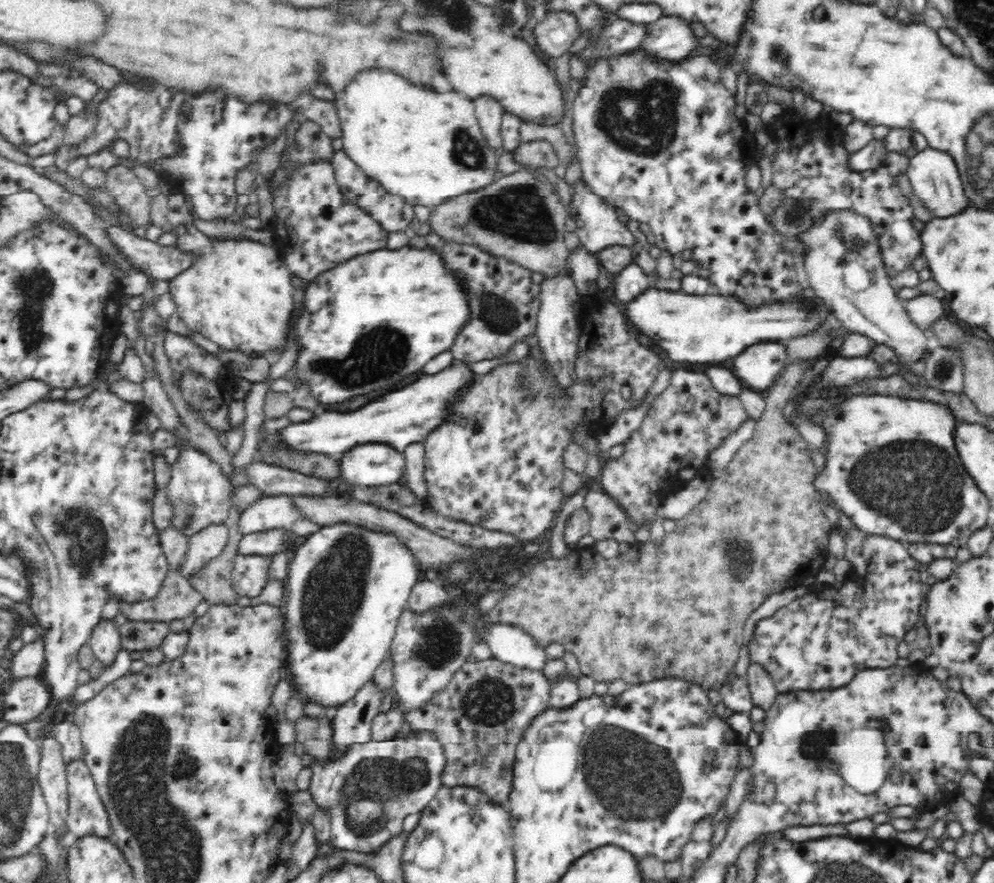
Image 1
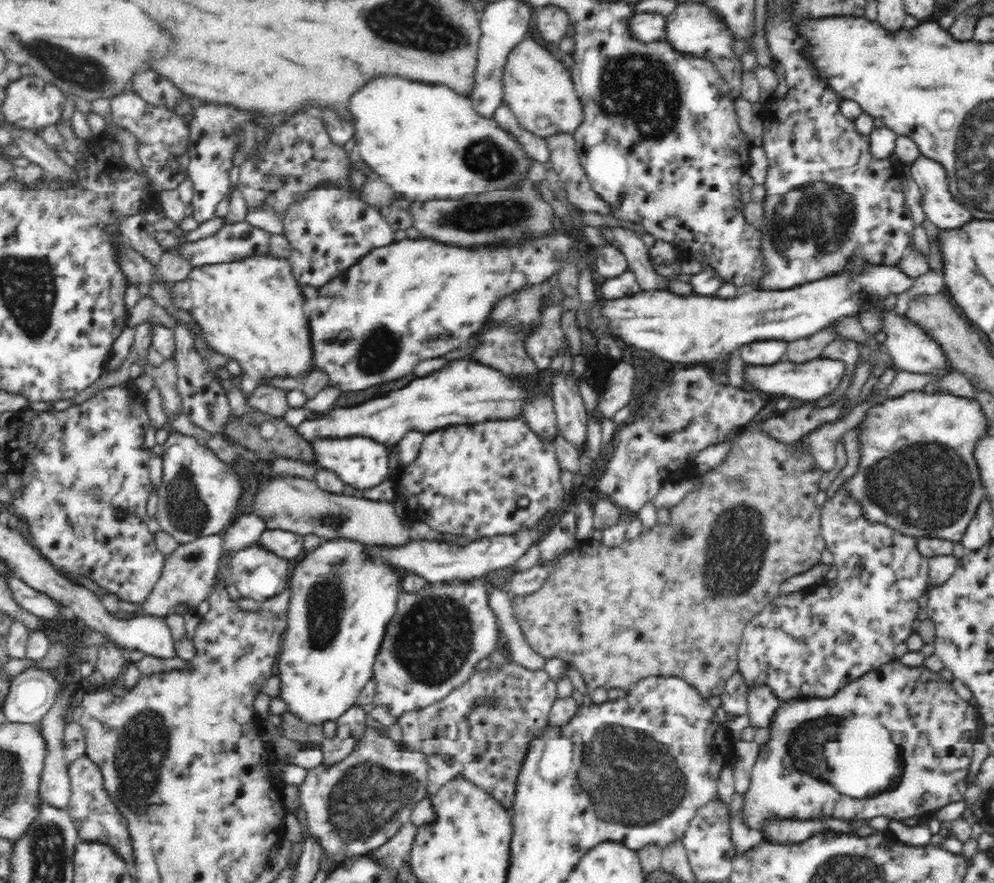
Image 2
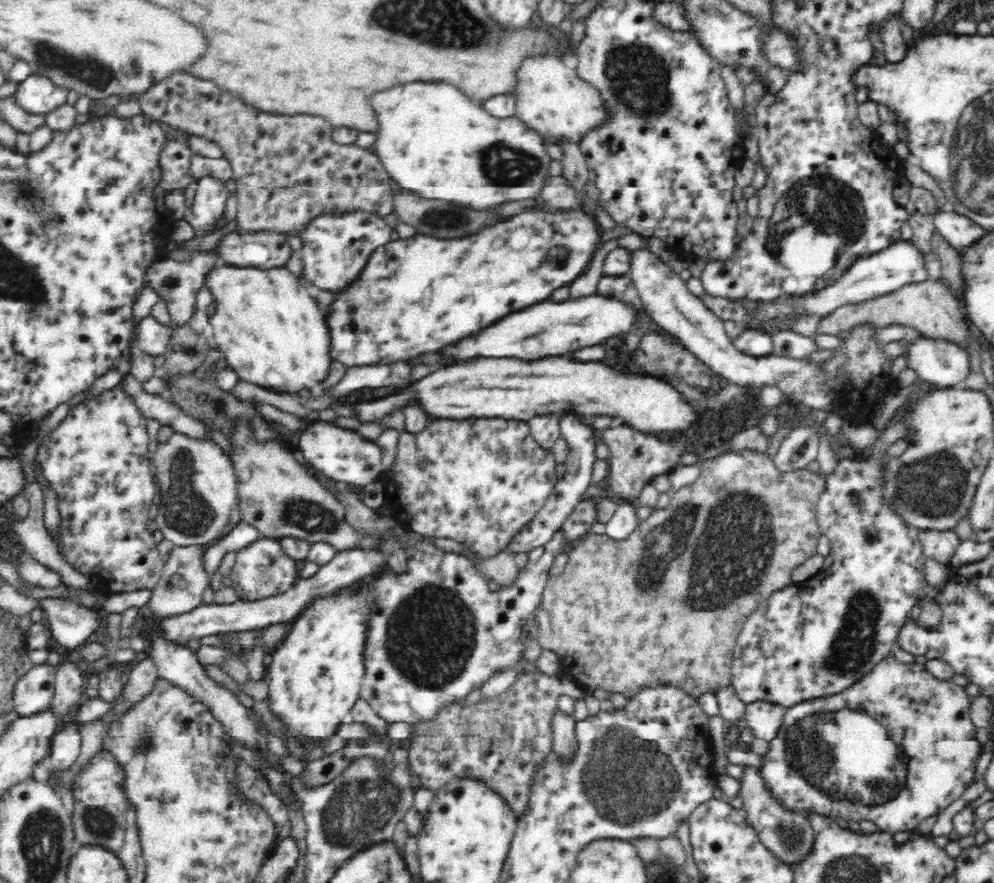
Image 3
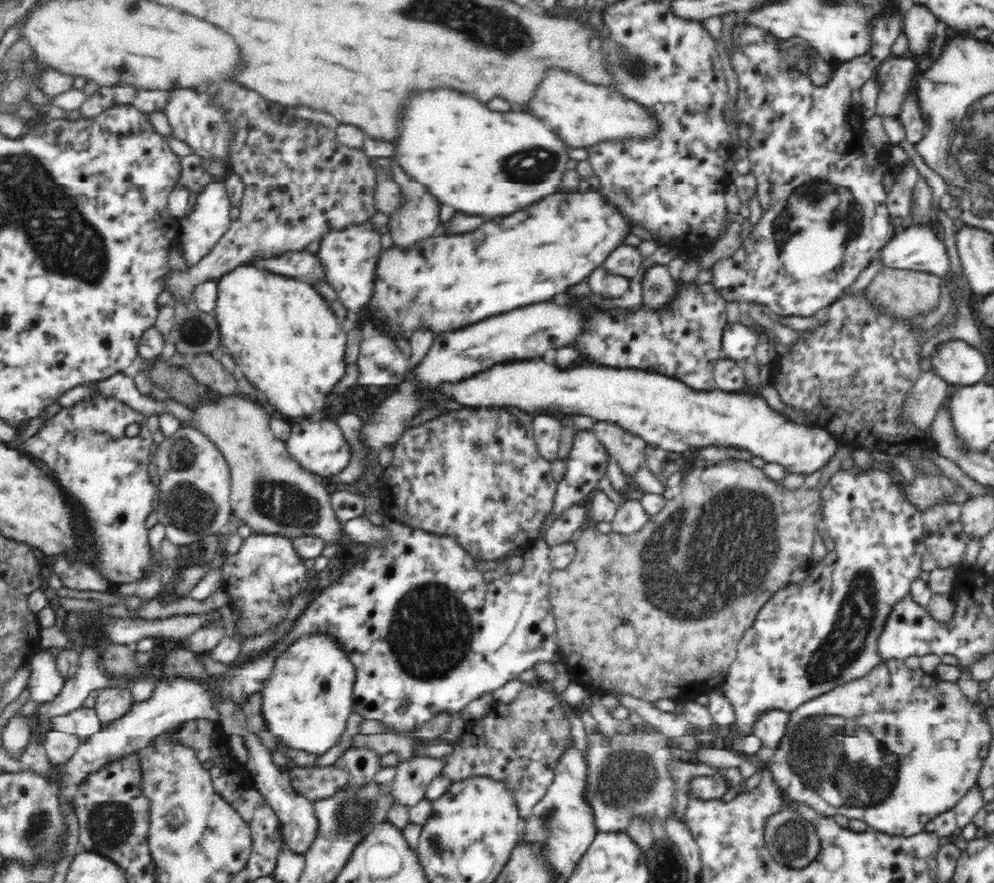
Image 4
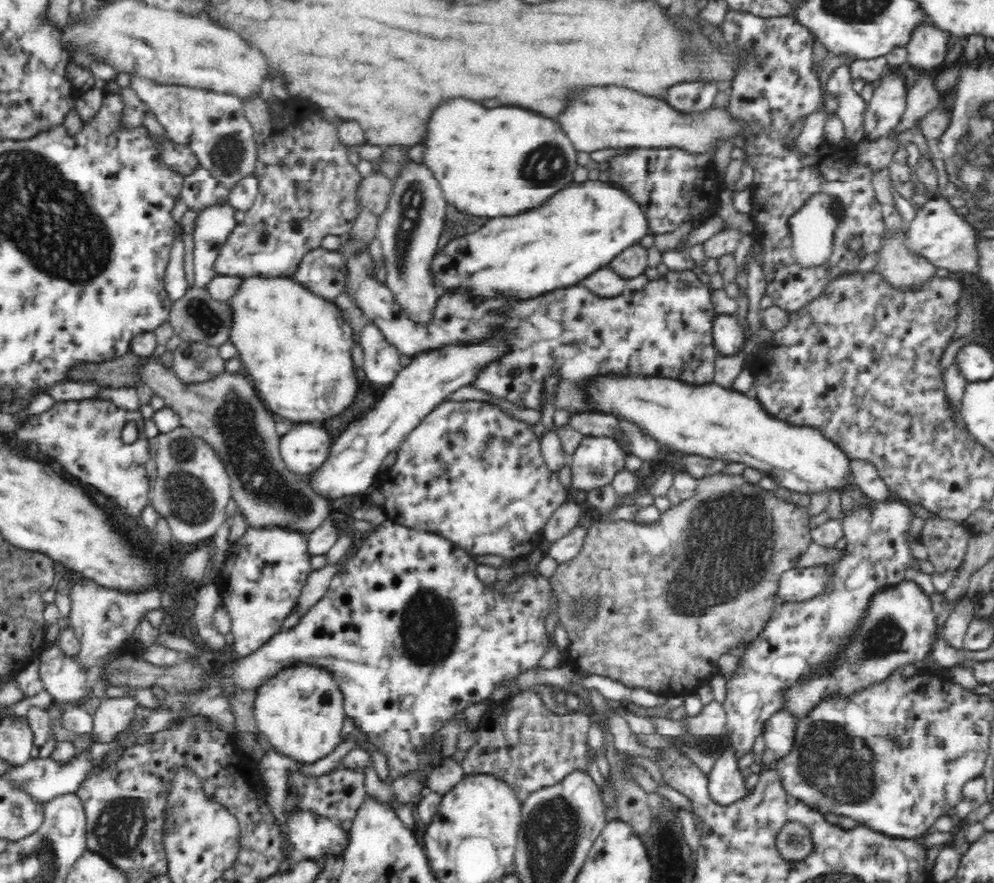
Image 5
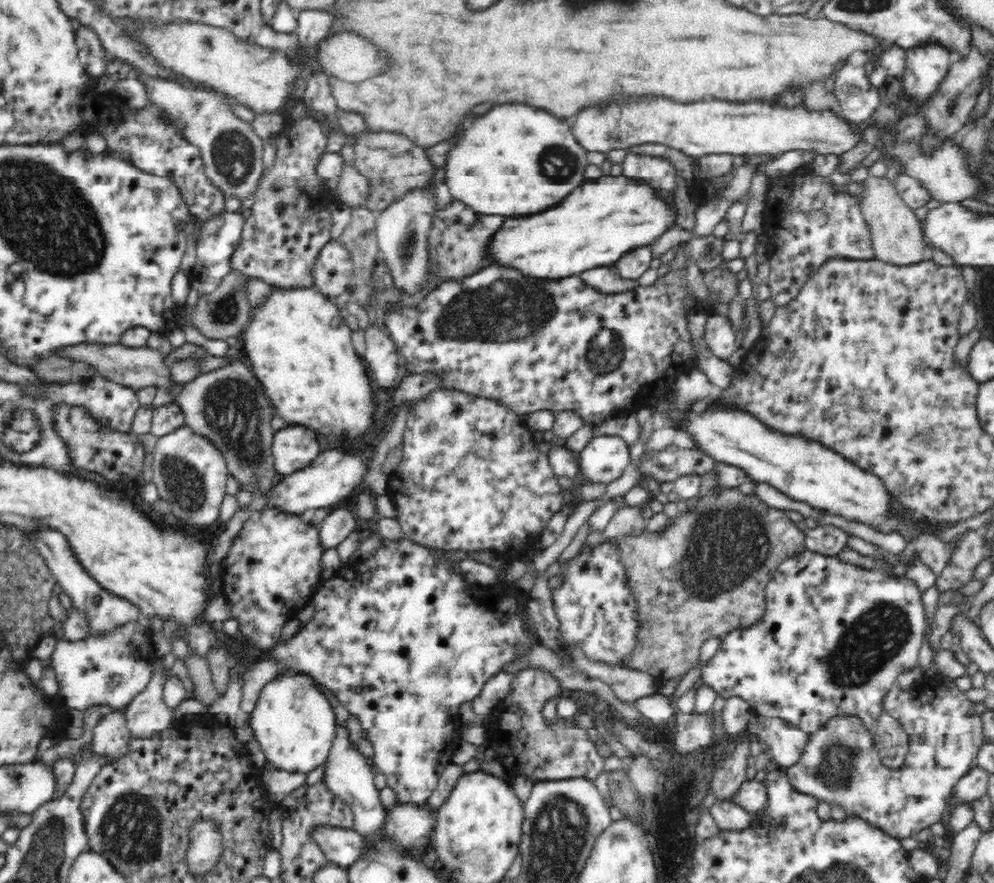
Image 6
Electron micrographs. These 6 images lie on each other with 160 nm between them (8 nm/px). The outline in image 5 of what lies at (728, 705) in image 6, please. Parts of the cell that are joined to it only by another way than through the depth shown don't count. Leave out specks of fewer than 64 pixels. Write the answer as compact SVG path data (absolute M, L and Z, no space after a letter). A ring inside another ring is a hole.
M730 744L718 756L716 764L707 774L707 789L710 798L723 805L732 804L749 792L744 776L737 767L735 751Z

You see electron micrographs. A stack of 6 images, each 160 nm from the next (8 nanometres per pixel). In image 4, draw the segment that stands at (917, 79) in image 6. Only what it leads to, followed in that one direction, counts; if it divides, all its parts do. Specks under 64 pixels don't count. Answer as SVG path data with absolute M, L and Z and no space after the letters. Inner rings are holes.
M916 4L903 17L904 34L909 41L909 52L924 55L928 42L934 42L938 20L926 5Z

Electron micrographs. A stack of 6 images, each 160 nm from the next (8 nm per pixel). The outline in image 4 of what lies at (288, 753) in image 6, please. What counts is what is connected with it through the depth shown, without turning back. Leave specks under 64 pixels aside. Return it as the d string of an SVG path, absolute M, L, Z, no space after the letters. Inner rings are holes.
M314 631L295 637L273 660L274 668L263 685L262 714L270 733L284 746L322 755L338 743L346 720L353 711L356 668L342 642L330 631Z

